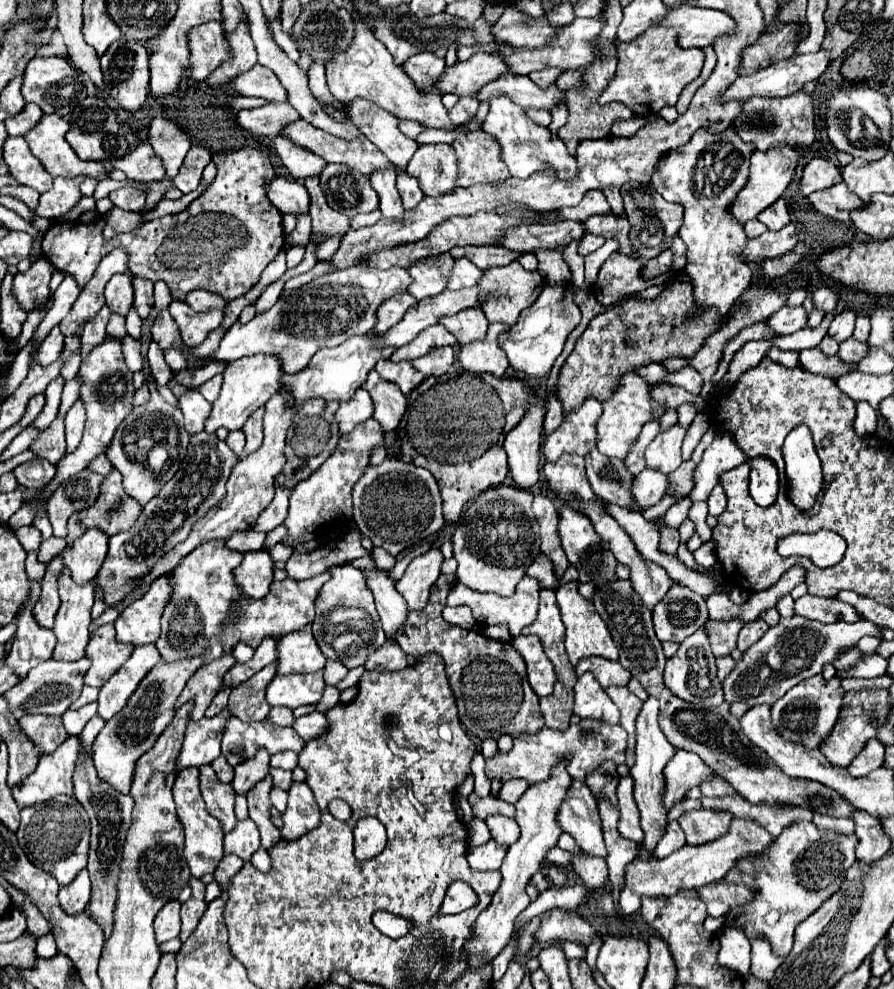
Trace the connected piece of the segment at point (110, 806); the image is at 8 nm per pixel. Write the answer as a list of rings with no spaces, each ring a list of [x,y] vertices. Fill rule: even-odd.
[[[91,759],[77,761],[77,769],[73,775],[75,785],[75,799],[83,805],[91,819],[91,843],[89,843],[89,863],[87,871],[91,875],[91,899],[85,907],[85,913],[103,929],[105,939],[109,939],[113,929],[113,911],[117,901],[117,879],[119,879],[119,865],[121,865],[121,851],[125,845],[125,835],[129,831],[131,823],[131,809],[133,799],[129,795],[119,793],[109,783],[101,781],[97,777],[97,771],[93,767]]]

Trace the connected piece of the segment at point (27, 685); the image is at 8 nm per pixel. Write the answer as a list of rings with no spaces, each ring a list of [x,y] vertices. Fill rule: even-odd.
[[[79,659],[75,663],[67,663],[67,661],[45,661],[39,663],[37,667],[33,667],[29,671],[29,675],[19,681],[15,687],[11,687],[9,691],[3,693],[3,697],[9,703],[9,711],[13,713],[13,717],[21,719],[25,713],[27,715],[63,715],[69,705],[79,699],[81,689],[83,689],[83,677],[85,671],[89,669],[89,659]],[[27,703],[27,707],[25,707]]]

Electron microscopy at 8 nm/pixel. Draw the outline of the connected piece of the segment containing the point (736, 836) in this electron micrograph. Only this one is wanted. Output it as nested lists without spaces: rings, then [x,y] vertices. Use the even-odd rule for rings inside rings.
[[[733,819],[729,833],[705,843],[705,845],[685,845],[679,851],[671,853],[665,859],[635,859],[625,867],[625,887],[619,893],[619,911],[615,909],[613,897],[611,897],[611,887],[605,885],[599,891],[589,891],[587,901],[583,905],[579,905],[577,909],[569,909],[569,913],[593,913],[593,915],[611,915],[611,917],[625,917],[635,913],[641,907],[641,897],[659,897],[659,895],[675,895],[681,889],[699,889],[711,881],[719,881],[725,877],[725,873],[733,867],[735,859],[745,857],[745,855],[753,855],[753,853],[761,853],[763,849],[767,849],[771,845],[773,837],[761,829],[757,823],[753,821],[745,821],[745,819]]]

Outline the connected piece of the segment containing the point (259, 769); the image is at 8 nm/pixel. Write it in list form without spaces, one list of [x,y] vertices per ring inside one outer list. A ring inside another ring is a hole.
[[[261,749],[253,759],[247,759],[245,763],[235,767],[235,777],[233,777],[233,789],[237,795],[245,795],[253,783],[259,783],[269,775],[269,753]]]

